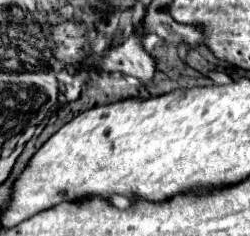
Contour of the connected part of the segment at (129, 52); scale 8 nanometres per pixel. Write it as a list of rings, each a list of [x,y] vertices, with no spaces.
[[[139,35],[123,37],[121,45],[107,49],[99,57],[99,67],[107,73],[123,73],[137,77],[143,85],[149,85],[155,75],[155,61],[145,53]]]

